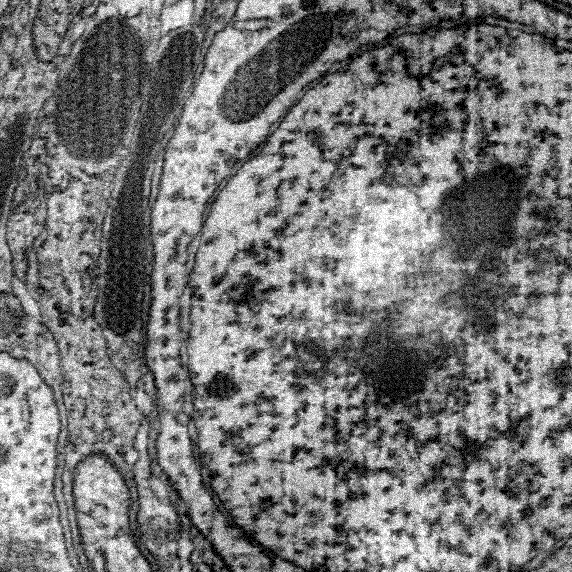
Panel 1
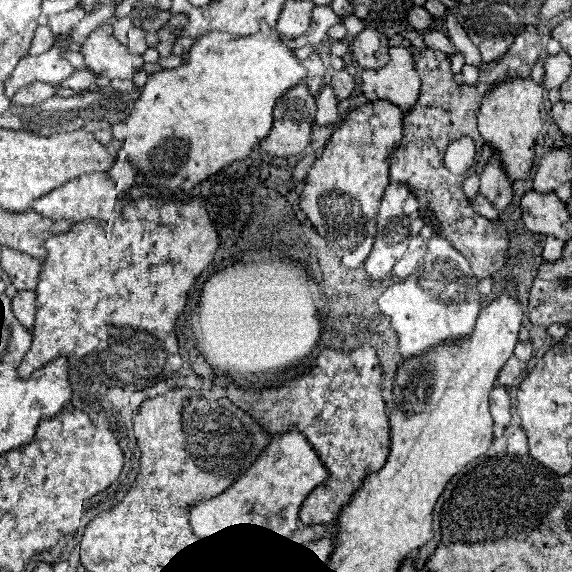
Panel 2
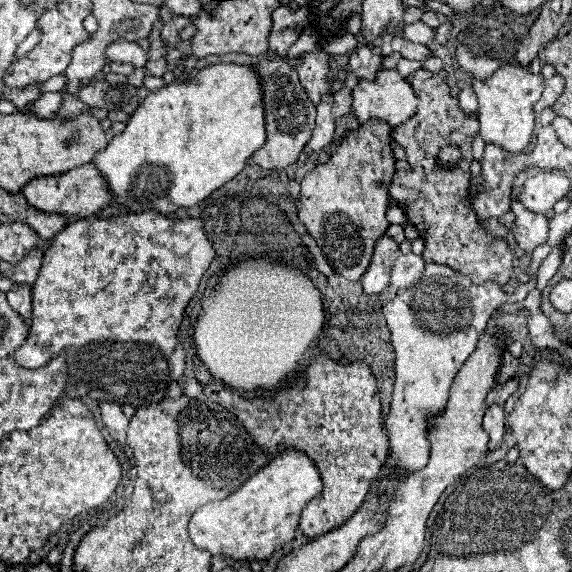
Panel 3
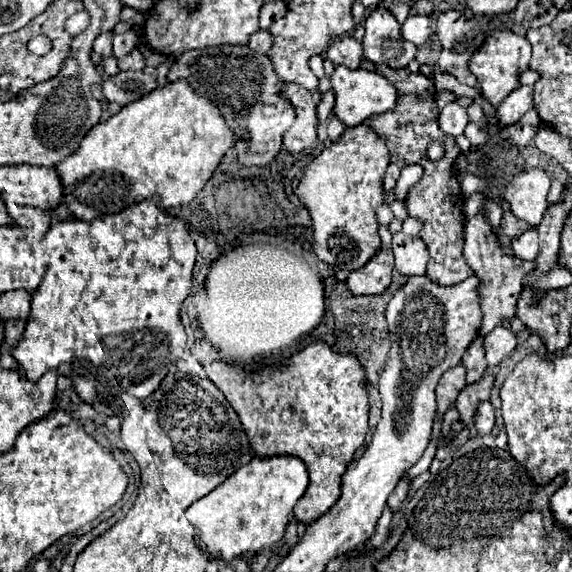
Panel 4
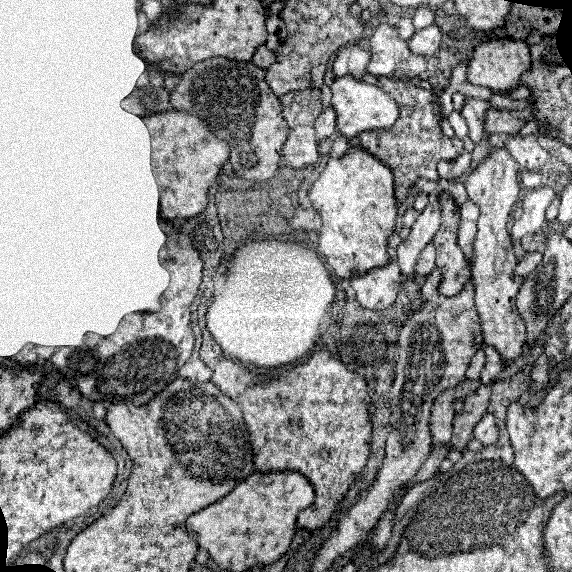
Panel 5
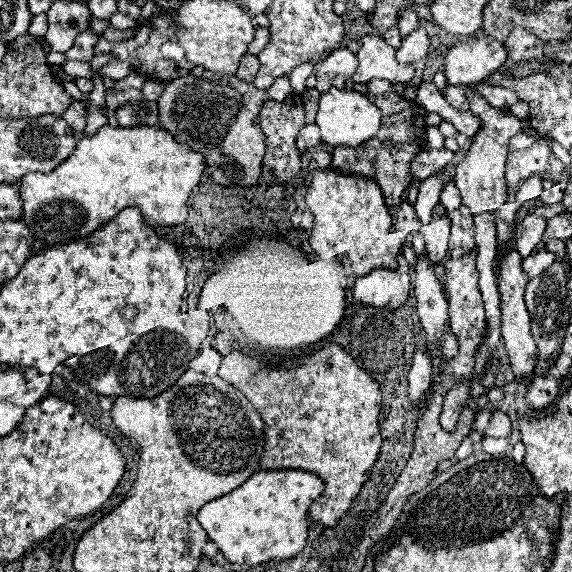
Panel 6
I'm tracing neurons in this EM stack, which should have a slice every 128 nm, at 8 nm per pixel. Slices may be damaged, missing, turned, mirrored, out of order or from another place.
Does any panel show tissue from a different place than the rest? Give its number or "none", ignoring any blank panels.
1

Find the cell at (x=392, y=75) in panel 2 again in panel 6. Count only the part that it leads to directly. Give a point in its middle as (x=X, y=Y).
(x=347, y=119)

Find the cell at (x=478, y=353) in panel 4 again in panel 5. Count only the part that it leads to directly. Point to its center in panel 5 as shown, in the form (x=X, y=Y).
(x=442, y=421)

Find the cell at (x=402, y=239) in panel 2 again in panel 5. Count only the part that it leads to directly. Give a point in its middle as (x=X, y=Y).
(x=378, y=289)

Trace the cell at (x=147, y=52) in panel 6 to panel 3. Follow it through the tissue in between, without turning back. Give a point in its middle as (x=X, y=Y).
(x=241, y=25)

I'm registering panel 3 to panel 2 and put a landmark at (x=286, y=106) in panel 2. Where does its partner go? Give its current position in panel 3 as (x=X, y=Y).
(x=284, y=119)

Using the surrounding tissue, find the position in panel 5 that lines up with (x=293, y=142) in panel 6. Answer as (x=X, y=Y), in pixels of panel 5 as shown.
(x=305, y=137)

